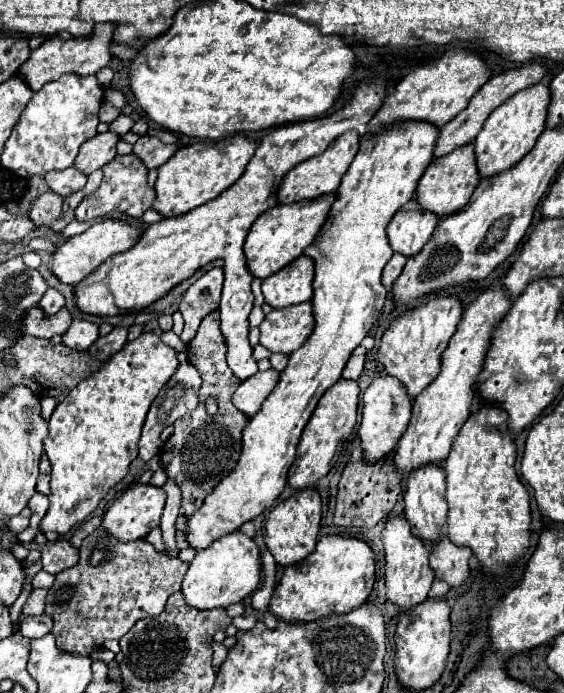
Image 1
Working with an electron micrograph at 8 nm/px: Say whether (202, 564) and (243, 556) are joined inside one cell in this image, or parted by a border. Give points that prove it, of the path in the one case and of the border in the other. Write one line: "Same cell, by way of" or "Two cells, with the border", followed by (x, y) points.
Same cell, by way of (223, 559)

